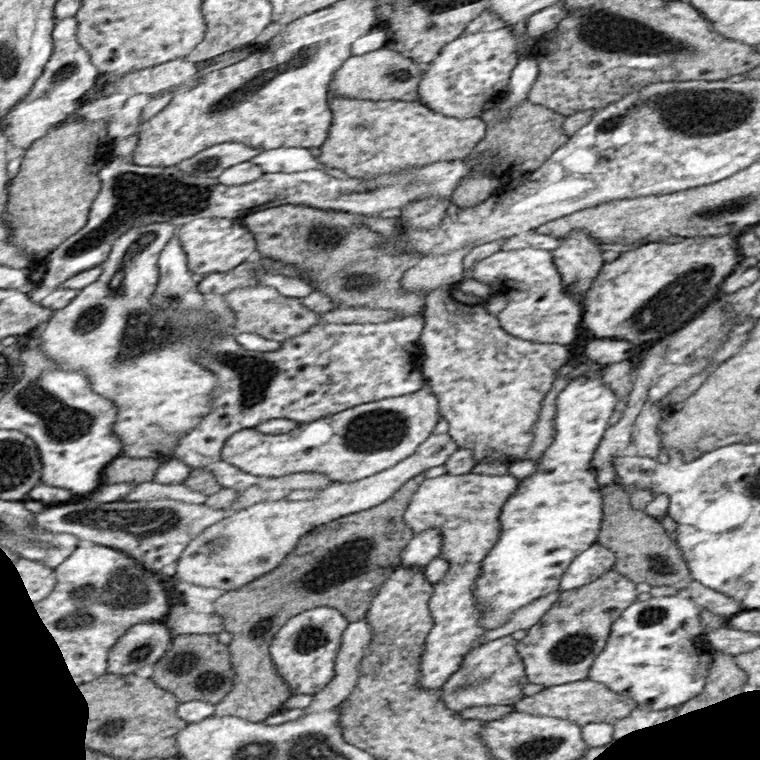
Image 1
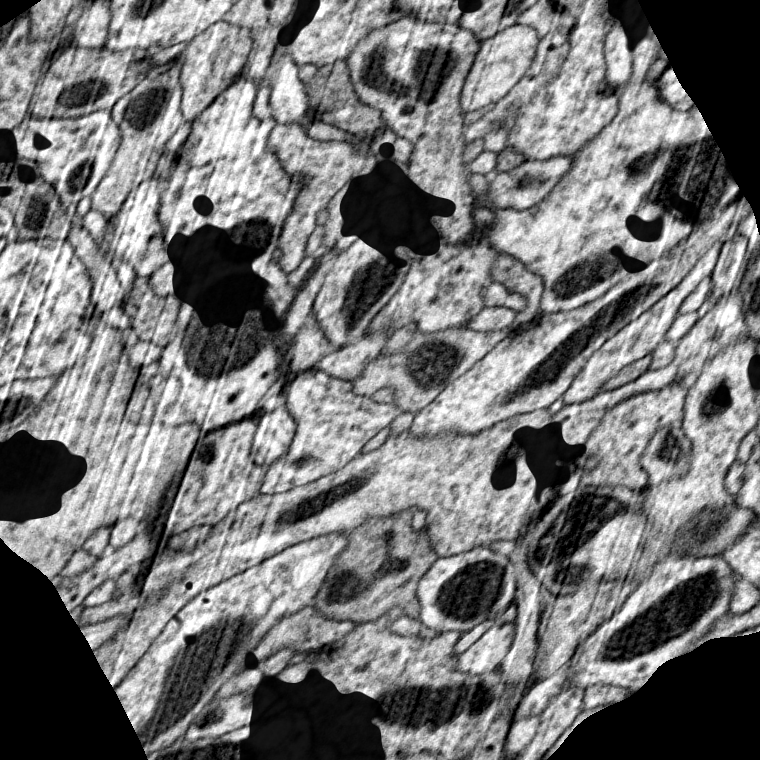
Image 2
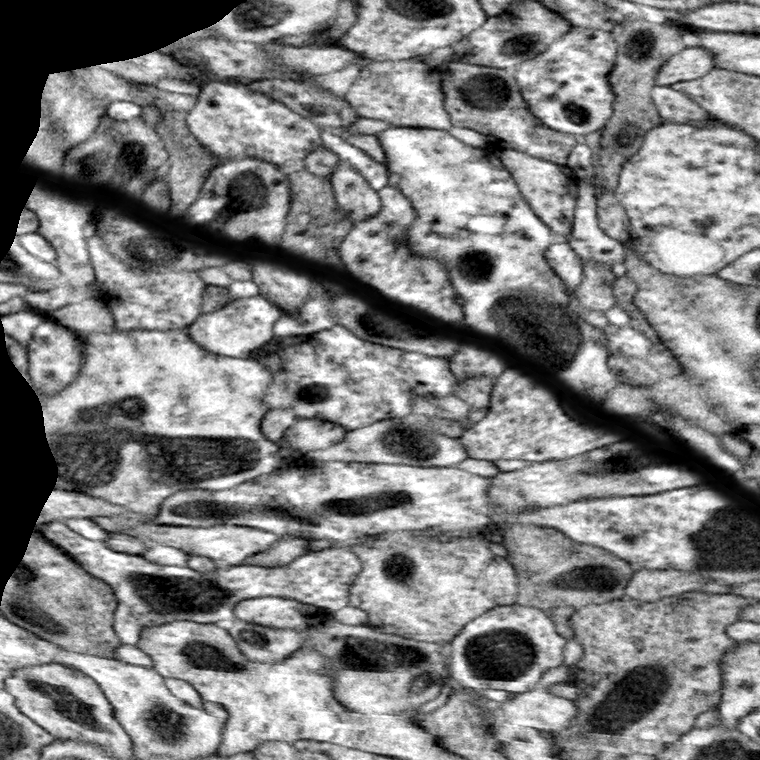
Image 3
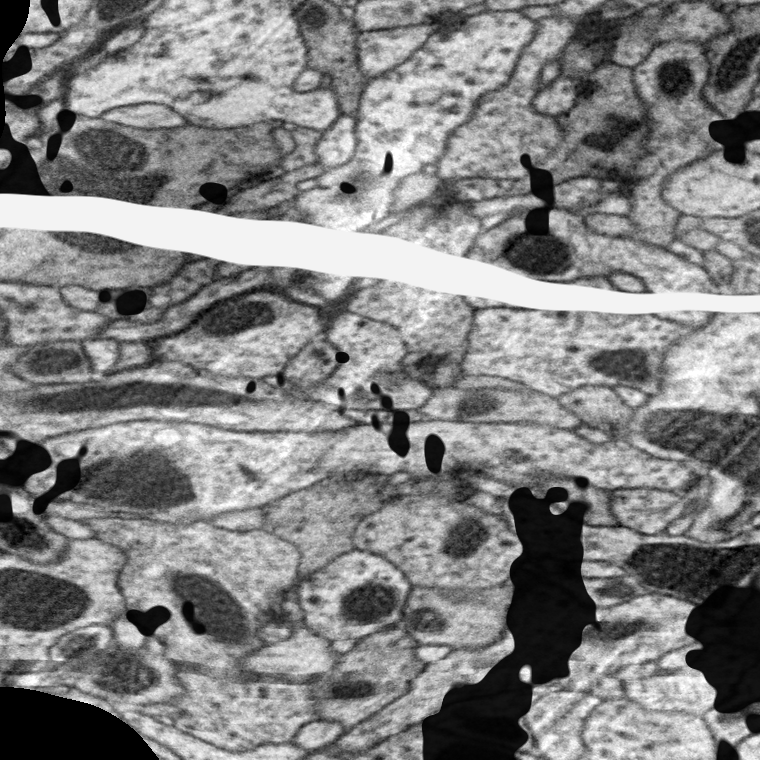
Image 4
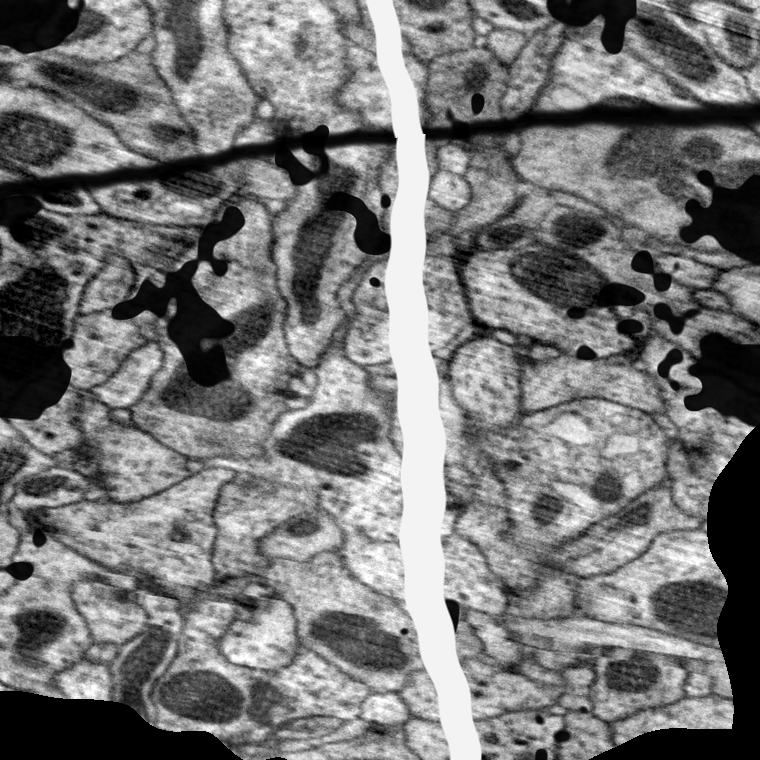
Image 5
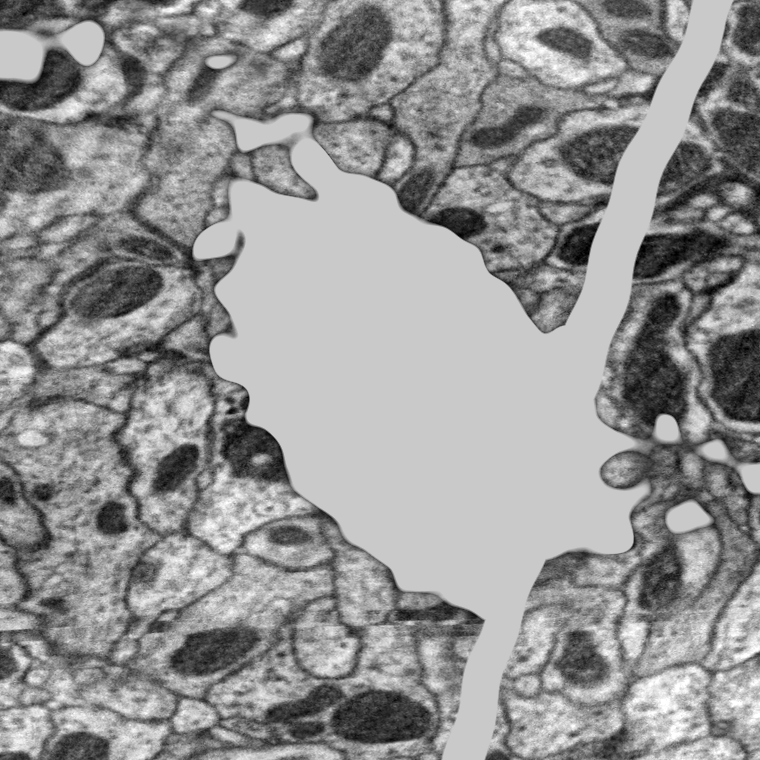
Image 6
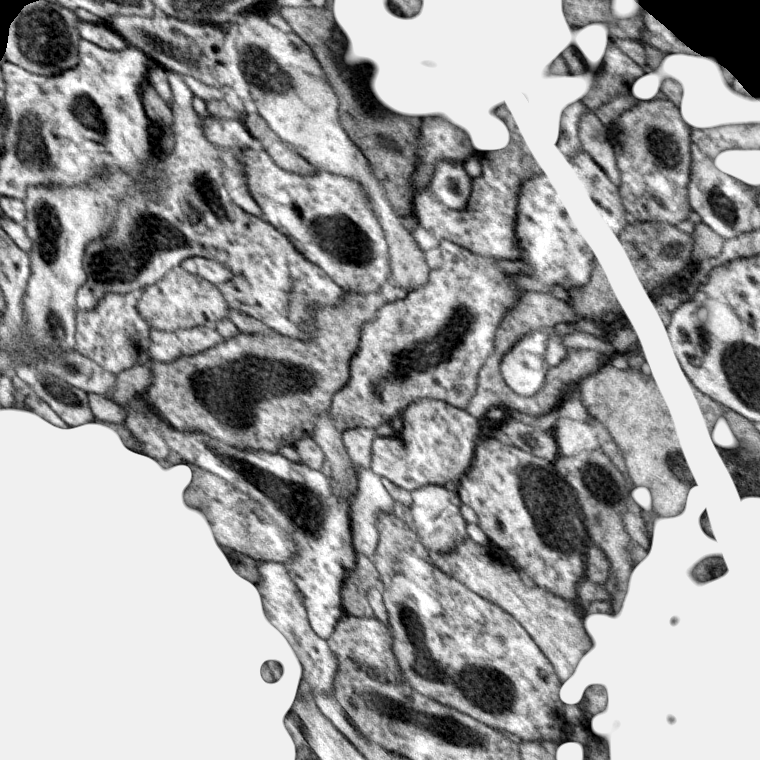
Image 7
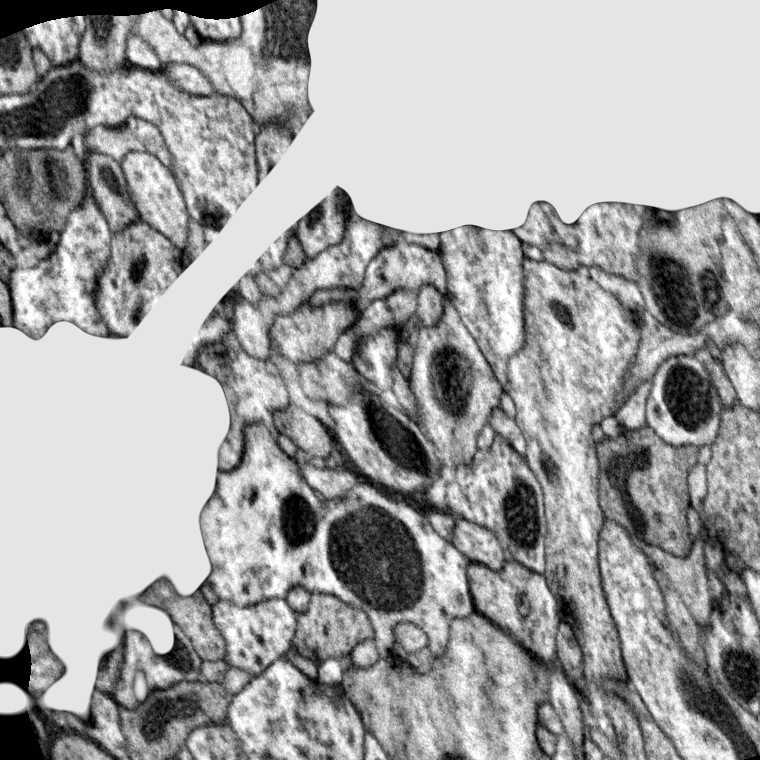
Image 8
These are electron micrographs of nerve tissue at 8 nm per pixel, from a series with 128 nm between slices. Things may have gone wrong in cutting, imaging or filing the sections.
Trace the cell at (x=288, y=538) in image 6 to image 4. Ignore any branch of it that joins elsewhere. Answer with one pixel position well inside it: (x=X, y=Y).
(x=465, y=620)

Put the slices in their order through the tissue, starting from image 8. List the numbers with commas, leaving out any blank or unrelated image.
8, 2, 3, 4, 1, 7, 5, 6

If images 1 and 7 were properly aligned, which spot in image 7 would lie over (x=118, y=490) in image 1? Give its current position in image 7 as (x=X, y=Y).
(x=152, y=72)

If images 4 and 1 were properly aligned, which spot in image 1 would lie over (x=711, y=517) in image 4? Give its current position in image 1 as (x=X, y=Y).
(x=148, y=257)

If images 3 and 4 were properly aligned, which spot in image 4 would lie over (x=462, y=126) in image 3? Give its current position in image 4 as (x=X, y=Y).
(x=466, y=5)

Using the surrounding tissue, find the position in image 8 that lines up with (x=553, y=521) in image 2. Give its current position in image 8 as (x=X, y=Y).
(x=648, y=298)

